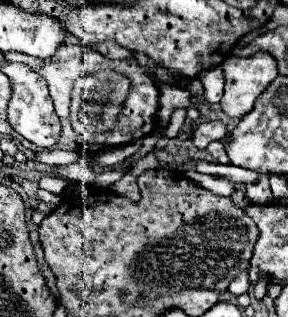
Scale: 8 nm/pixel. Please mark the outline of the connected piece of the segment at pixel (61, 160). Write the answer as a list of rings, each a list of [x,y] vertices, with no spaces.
[[[41,150],[35,152],[33,160],[41,162],[41,164],[51,164],[51,166],[63,166],[63,164],[71,164],[79,158],[77,152],[67,152],[67,150]]]

